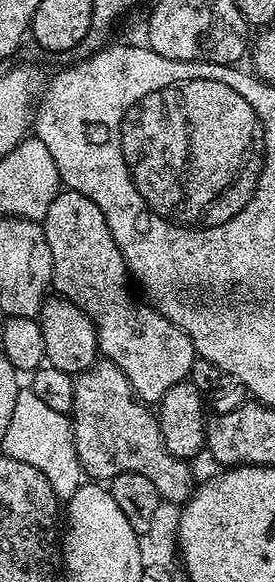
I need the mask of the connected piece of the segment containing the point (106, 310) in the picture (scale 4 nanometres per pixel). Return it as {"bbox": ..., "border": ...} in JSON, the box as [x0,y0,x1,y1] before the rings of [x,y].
{"bbox":[41,191,197,406],"border":[[[59,191],[41,223],[49,242],[54,291],[72,300],[91,320],[100,353],[126,374],[136,396],[148,406],[158,405],[169,386],[192,375],[191,367],[197,361],[193,342],[156,308],[135,300],[127,264],[109,234],[105,214],[85,194]]]}

